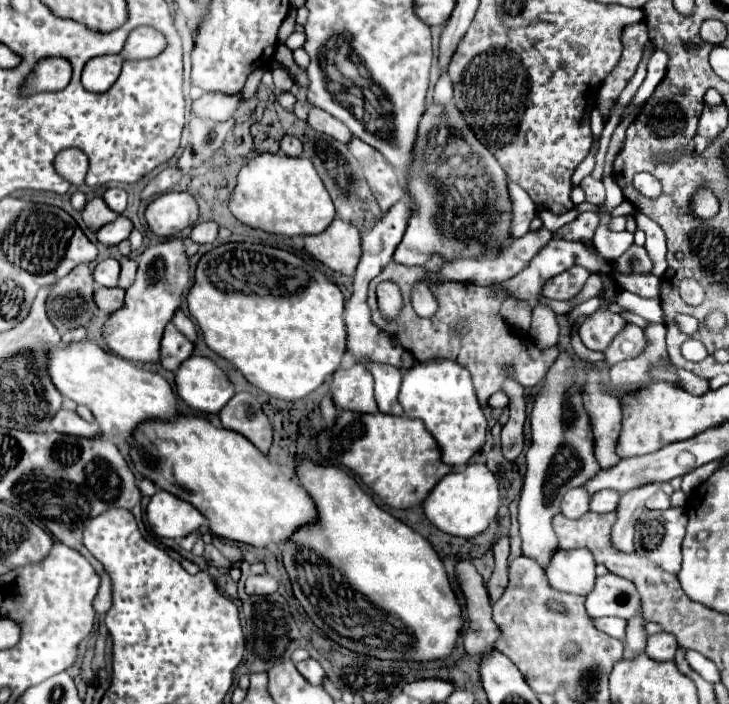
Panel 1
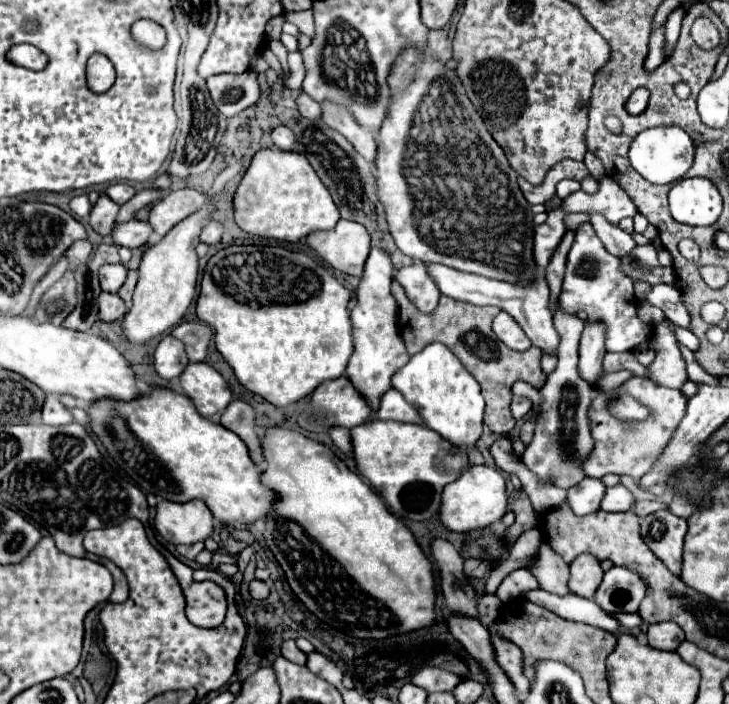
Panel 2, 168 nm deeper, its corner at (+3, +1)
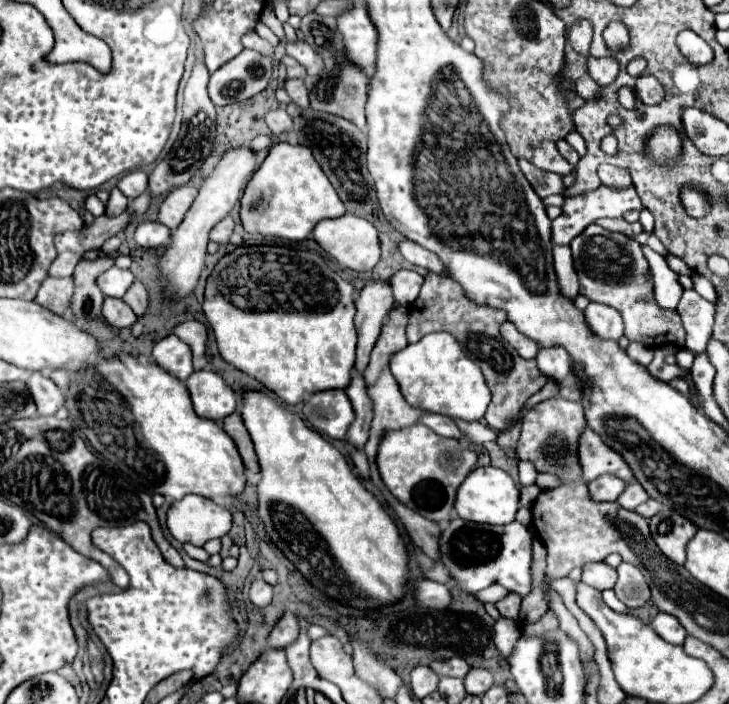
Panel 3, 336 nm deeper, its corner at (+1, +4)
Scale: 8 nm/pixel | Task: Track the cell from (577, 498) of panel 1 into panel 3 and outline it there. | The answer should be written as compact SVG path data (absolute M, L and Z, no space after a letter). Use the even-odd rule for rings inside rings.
M605 474L605 476L599 476L593 482L589 482L589 492L599 502L607 502L607 500L617 500L619 494L625 490L625 486L627 486L625 480L613 476L613 474Z

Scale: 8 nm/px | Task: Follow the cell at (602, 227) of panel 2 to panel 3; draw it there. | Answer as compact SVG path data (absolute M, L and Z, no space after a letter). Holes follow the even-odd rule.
M643 246L643 250L645 250L645 258L649 260L649 266L653 272L657 304L667 306L667 308L675 308L681 294L683 294L683 286L679 284L679 276L667 266L663 256L659 256L657 252L653 252L647 246Z

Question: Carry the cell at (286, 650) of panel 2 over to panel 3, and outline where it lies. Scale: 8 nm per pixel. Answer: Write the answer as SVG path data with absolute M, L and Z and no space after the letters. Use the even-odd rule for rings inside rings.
M285 612L277 620L277 624L273 626L273 630L269 632L267 646L287 648L289 642L293 642L293 638L297 638L297 618L295 618L293 612Z

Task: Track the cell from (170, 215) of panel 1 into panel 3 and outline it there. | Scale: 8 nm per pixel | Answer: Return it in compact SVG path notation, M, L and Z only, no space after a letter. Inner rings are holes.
M181 186L181 188L171 190L165 196L165 200L161 202L159 218L157 220L161 224L169 226L171 230L175 230L183 222L187 210L191 208L191 204L193 204L195 198L197 198L197 188L195 186Z

